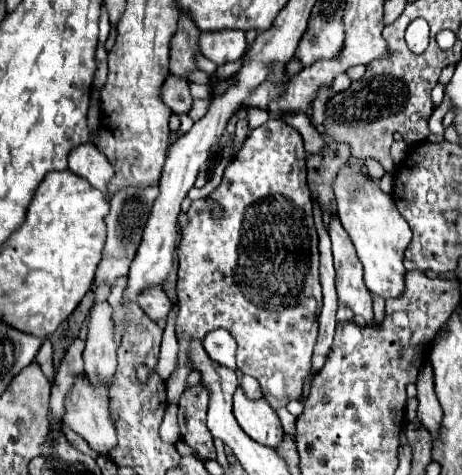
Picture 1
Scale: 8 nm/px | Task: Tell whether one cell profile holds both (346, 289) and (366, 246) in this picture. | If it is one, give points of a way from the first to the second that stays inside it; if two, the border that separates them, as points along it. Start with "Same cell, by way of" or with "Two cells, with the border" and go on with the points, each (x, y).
Two cells, with the border (335, 213), (351, 238), (352, 244), (355, 246), (357, 255), (364, 267), (364, 282), (371, 294)

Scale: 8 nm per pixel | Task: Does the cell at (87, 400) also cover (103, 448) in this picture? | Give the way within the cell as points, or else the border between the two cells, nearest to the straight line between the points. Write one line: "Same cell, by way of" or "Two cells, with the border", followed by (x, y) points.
Same cell, by way of (95, 435)

